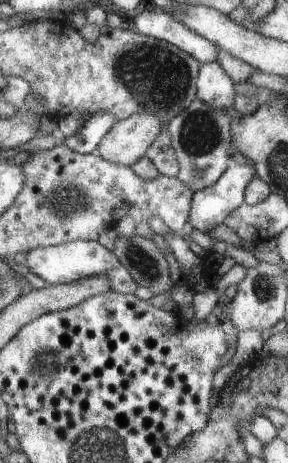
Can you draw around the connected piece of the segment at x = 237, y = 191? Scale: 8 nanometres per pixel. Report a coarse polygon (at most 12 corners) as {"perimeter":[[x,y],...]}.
{"perimeter":[[255,163],[231,165],[191,200],[189,225],[208,233],[243,205]]}

